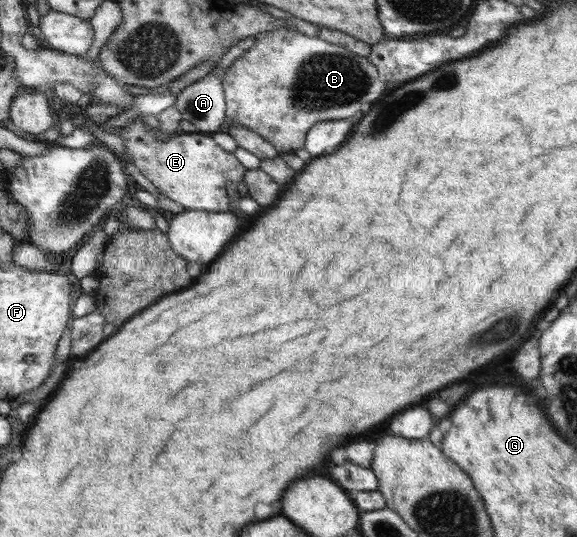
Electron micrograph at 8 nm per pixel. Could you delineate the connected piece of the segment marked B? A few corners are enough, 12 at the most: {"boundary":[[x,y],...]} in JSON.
{"boundary":[[289,28],[222,79],[231,122],[284,156],[360,117],[387,84],[368,58]]}

